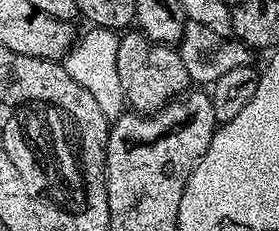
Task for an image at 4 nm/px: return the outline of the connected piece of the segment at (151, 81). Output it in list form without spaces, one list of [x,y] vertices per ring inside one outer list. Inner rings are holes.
[[[125,33],[118,44],[118,81],[122,84],[125,103],[135,113],[154,114],[173,98],[189,89],[190,79],[182,65],[179,49],[163,46],[147,38],[145,34]]]

